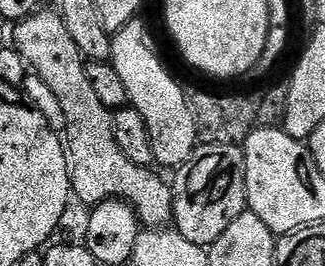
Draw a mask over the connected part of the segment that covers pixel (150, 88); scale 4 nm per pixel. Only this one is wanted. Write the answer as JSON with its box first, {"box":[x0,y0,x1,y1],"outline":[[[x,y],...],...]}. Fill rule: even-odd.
{"box":[112,19,199,167],"outline":[[[141,19],[127,22],[121,30],[112,34],[112,38],[113,66],[123,79],[123,87],[127,87],[129,105],[137,109],[147,123],[147,135],[151,135],[154,162],[158,166],[161,164],[180,167],[199,144],[186,90],[177,86],[176,79],[165,70],[164,63],[149,46],[149,37],[145,34],[145,25]]]}

